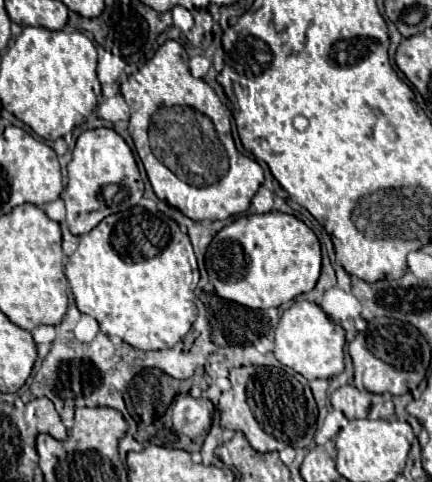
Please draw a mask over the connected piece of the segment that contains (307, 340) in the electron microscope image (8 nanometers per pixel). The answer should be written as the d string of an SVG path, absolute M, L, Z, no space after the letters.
M295 301L281 317L275 329L275 357L301 373L307 381L311 379L331 379L343 373L343 349L345 331L341 325L333 323L317 303Z

